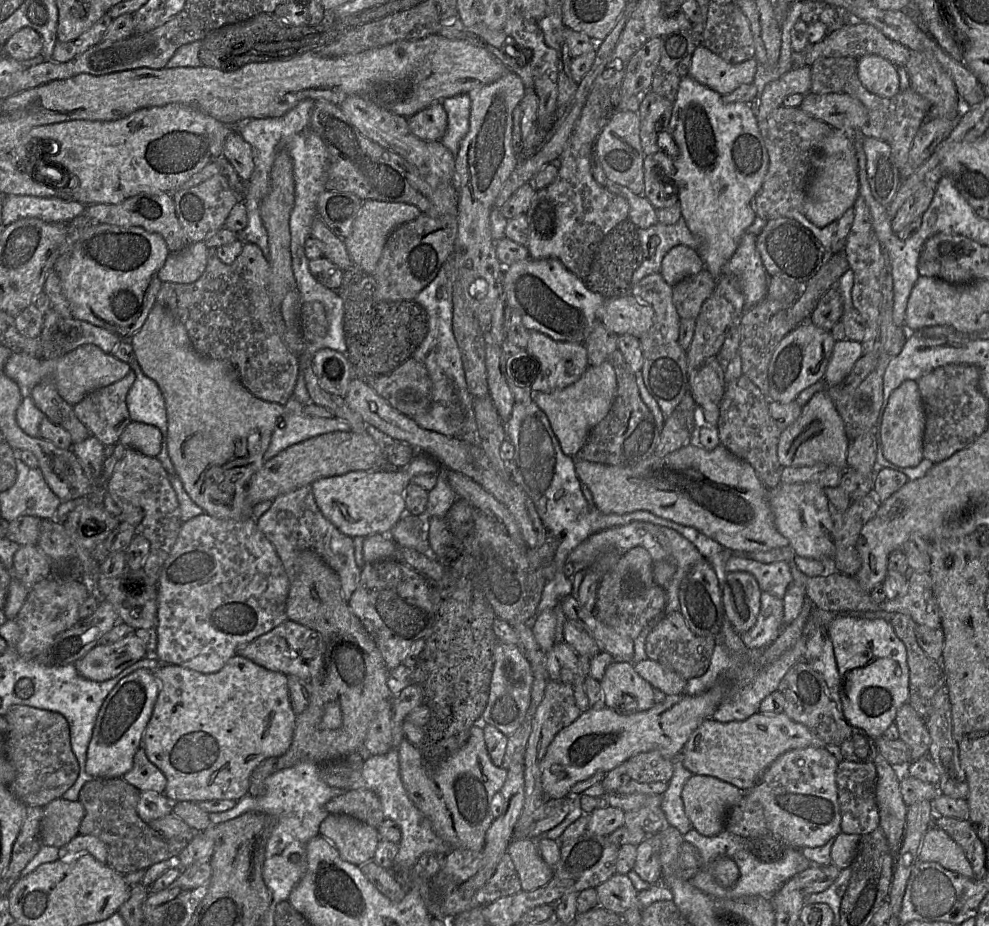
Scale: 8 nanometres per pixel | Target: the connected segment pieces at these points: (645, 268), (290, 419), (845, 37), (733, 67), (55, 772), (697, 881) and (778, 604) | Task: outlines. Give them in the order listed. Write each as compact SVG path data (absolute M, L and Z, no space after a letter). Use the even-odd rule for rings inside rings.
M681 217L675 224L665 225L657 222L647 229L638 229L638 238L643 249L643 261L635 270L631 287L644 277L660 272L661 263L666 253L675 246L687 246L699 253L700 243L697 237L689 230L686 221Z
M294 396L284 404L282 416L277 420L264 462L273 458L288 447L307 439L335 431L350 431L351 427L343 419L311 417L304 414L304 405Z
M856 20L850 23L846 23L842 28L829 33L821 41L812 45L808 45L802 53L795 54L792 51L792 61L794 68L795 58L797 59L798 65L811 66L820 58L853 57L860 59L865 55L878 55L889 60L896 67L901 67L906 66L910 57L910 50L900 43L897 43L896 41L886 37L875 26L863 21Z
M701 44L692 55L688 75L724 95L743 84L754 83L758 65L755 58L737 64L729 63Z
M13 705L5 714L8 731L4 742L5 755L16 771L9 790L27 806L44 807L62 798L76 782L80 766L72 751L70 727L60 713L30 706Z
M691 829L683 835L683 841L695 846L701 857L701 868L689 879L689 882L705 894L721 899L736 899L753 895L771 896L792 876L809 867L819 866L804 856L802 848L792 847L771 834L743 838L723 830L713 836L704 836L695 829ZM720 856L730 857L739 868L739 878L732 887L725 888L719 885L709 871L709 864Z
M761 592L760 609L754 626L741 635L746 648L763 648L772 643L783 629L783 600Z

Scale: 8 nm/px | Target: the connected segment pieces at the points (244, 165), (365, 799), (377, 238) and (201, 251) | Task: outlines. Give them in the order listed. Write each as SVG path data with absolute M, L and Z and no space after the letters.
M232 130L224 143L223 156L230 162L238 177L247 183L254 171L254 162L250 145L237 130Z
M352 789L325 805L330 815L344 814L377 828L385 819L378 796L368 789Z
M364 200L352 230L345 240L353 265L366 274L373 274L381 257L388 236L398 226L416 219L421 214L417 206L404 202Z
M204 242L190 243L179 252L170 253L158 276L161 282L189 284L195 282L207 265L208 247Z

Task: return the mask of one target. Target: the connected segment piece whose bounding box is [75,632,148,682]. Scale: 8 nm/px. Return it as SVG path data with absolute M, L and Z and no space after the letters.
M134 632L109 645L96 645L76 662L78 674L88 680L103 682L116 677L124 669L148 656Z

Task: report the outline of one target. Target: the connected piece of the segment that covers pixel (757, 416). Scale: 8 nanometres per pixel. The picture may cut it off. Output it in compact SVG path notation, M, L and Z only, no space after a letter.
M746 376L725 386L723 397L719 403L719 419L717 429L720 445L724 446L737 458L750 464L758 478L768 489L780 484L783 466L777 455L779 437L782 430L769 413L768 398Z

